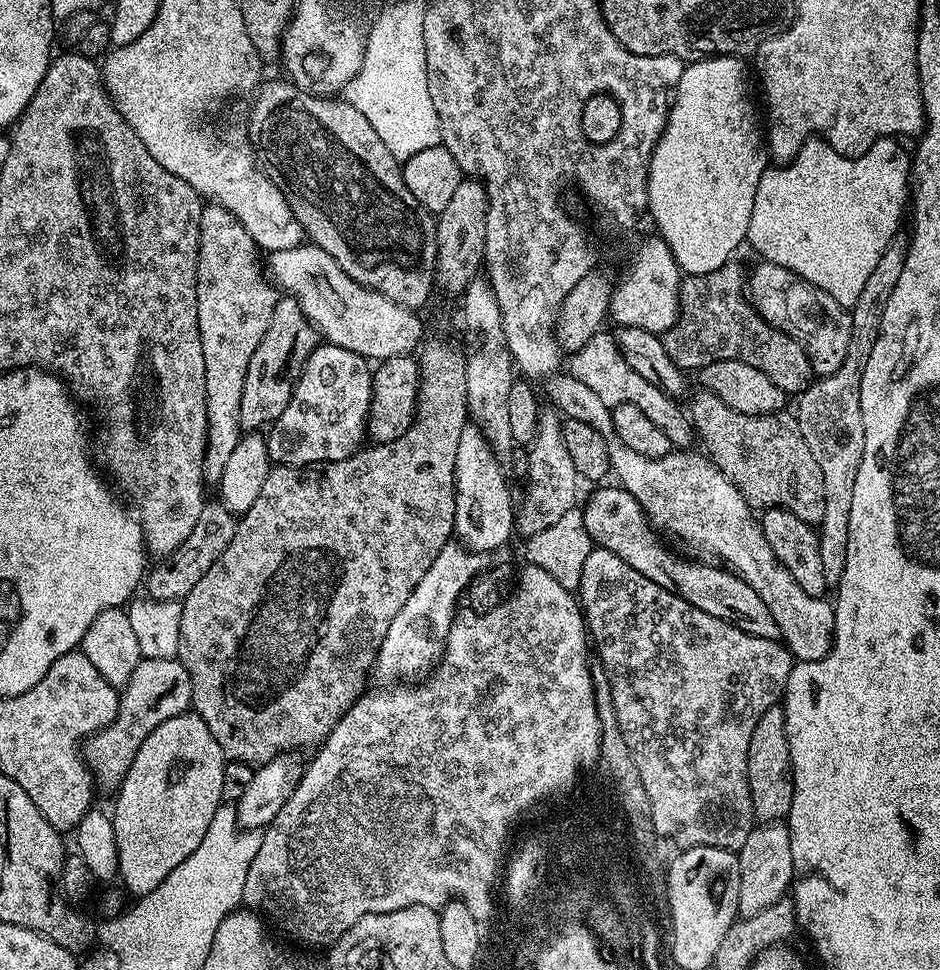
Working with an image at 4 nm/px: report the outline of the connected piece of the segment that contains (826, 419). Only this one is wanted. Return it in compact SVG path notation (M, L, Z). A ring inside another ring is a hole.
M898 234L890 242L890 246L886 246L886 254L882 254L878 266L874 266L862 294L858 294L858 302L854 302L850 310L852 313L850 350L846 358L842 358L842 366L838 366L834 374L813 379L808 389L799 393L797 400L800 401L794 409L796 421L800 423L802 430L802 438L806 438L806 446L810 446L814 454L814 462L818 462L818 470L822 470L826 514L822 516L822 522L818 525L818 535L822 570L830 586L839 585L842 570L846 570L846 542L850 534L850 506L854 503L854 478L858 478L858 466L862 466L864 449L860 401L862 374L866 374L866 362L870 362L870 350L874 350L874 342L878 342L886 302L894 286L898 286L898 278L904 269L908 242L907 235Z

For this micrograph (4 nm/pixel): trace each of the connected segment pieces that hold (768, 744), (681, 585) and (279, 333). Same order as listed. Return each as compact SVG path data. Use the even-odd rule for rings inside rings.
M783 707L766 710L750 734L748 751L748 781L752 814L760 822L780 822L790 814L794 802L794 782L792 781L792 763L790 762L790 742L786 738L786 714Z
M619 486L600 488L583 505L586 530L593 545L608 548L622 562L634 566L638 574L646 574L650 582L658 582L666 590L676 592L686 602L698 606L698 610L706 610L706 614L714 614L714 618L722 618L736 624L738 630L746 634L756 634L767 640L775 640L780 635L774 622L774 614L766 607L766 602L758 598L758 594L741 576L717 566L715 563L703 563L696 558L675 556L658 537L653 525L644 515L642 506L628 491Z
M289 296L279 297L276 301L274 314L271 315L270 326L267 327L266 334L258 344L254 355L250 358L249 369L246 372L246 383L242 392L242 404L239 406L240 424L246 430L258 430L260 426L271 425L279 418L293 394L295 380L299 377L300 370L310 353L320 343L319 332L308 320L304 319L304 312L296 299Z

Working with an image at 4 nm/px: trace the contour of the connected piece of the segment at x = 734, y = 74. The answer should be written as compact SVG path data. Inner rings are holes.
M710 56L704 60L691 61L685 67L682 78L678 82L676 91L672 97L672 108L668 111L668 121L660 140L654 146L652 157L648 160L648 206L647 211L652 212L652 220L656 223L655 231L659 233L678 262L681 273L691 276L710 274L712 270L718 270L718 266L729 263L736 252L736 247L745 243L748 227L750 226L750 214L754 210L754 194L758 194L758 182L762 178L766 167L766 144L762 139L762 132L756 129L756 108L752 105L752 96L748 93L748 76L744 73L743 59L734 56Z

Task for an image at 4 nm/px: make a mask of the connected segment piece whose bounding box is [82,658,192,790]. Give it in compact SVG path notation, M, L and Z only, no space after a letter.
M175 658L141 659L134 674L130 674L128 683L123 685L118 715L114 718L114 722L107 724L101 732L88 737L82 745L84 759L92 770L95 783L99 787L101 784L104 788L112 788L111 790L119 789L142 742L146 742L146 738L154 734L154 730L158 730L162 722L189 711L191 702L192 687L186 666L182 666Z

